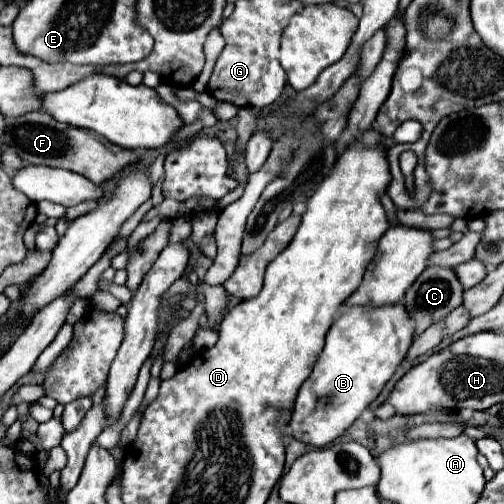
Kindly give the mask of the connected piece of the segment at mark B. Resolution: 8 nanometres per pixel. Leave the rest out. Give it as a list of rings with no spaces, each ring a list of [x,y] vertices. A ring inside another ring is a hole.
[[[402,303],[382,305],[382,307],[354,305],[354,307],[344,309],[342,315],[332,323],[332,327],[326,335],[326,345],[312,369],[312,375],[302,383],[302,387],[298,391],[292,419],[288,423],[288,427],[292,429],[292,437],[296,437],[298,441],[304,441],[304,443],[310,443],[314,447],[330,445],[380,395],[382,387],[390,381],[396,367],[406,357],[412,341],[414,341],[414,323]]]

